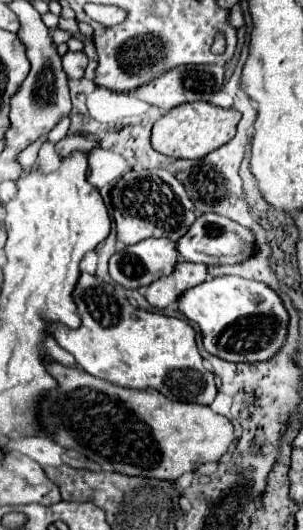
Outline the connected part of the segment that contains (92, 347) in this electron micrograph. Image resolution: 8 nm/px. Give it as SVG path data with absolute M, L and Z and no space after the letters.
M87 271L79 275L73 301L81 317L81 327L69 329L61 323L51 323L47 331L87 373L129 389L153 387L173 401L213 403L217 395L213 373L203 367L195 345L195 331L185 319L135 309L121 291Z

